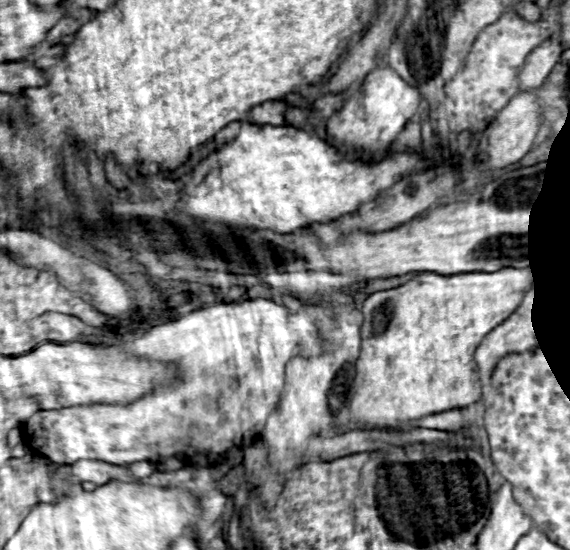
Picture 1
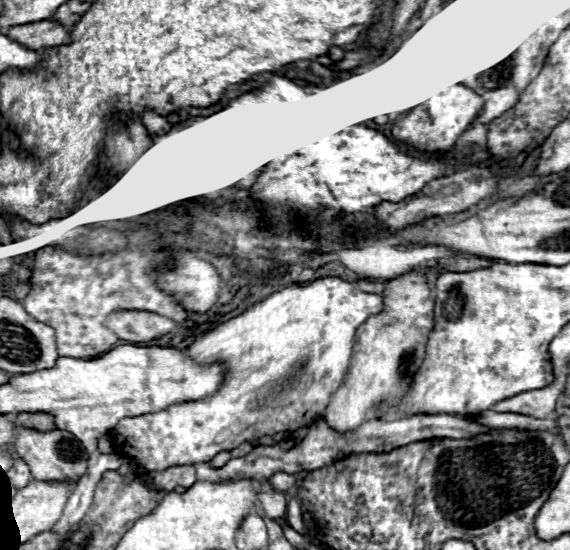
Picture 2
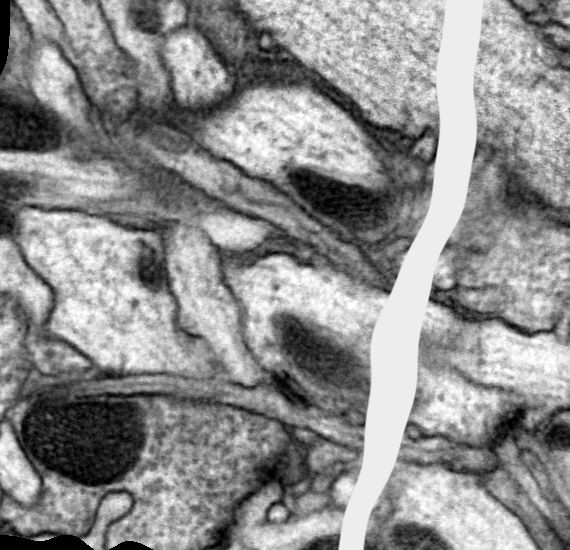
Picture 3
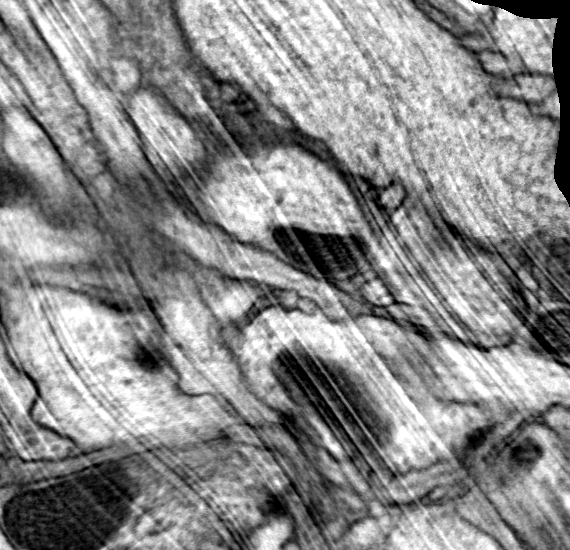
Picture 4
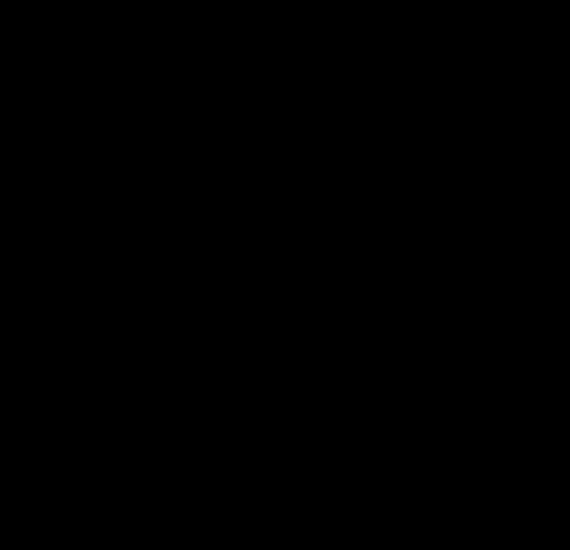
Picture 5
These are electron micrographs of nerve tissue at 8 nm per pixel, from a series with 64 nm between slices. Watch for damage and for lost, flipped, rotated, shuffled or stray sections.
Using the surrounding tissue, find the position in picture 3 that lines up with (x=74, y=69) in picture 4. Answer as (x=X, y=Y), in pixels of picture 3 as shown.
(x=117, y=9)

